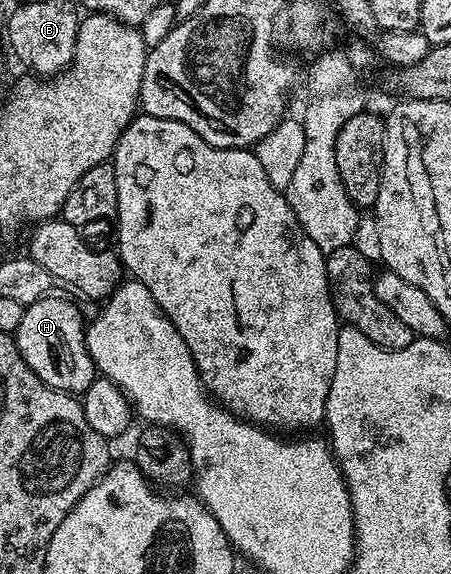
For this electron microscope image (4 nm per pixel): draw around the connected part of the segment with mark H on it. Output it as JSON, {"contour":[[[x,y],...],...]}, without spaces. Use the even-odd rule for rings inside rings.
{"contour":[[[51,296],[26,307],[16,335],[18,351],[24,364],[28,364],[44,384],[54,390],[81,396],[96,377],[94,361],[86,347],[87,323],[82,322],[81,312],[68,299],[58,297]]]}

